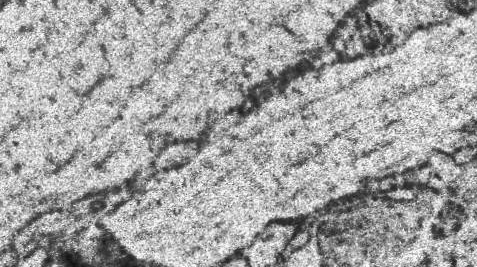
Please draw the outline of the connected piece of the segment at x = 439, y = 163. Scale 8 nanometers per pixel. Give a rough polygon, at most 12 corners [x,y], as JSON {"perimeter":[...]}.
{"perimeter":[[432,151],[430,165],[440,179],[454,179],[458,167],[448,153]]}

